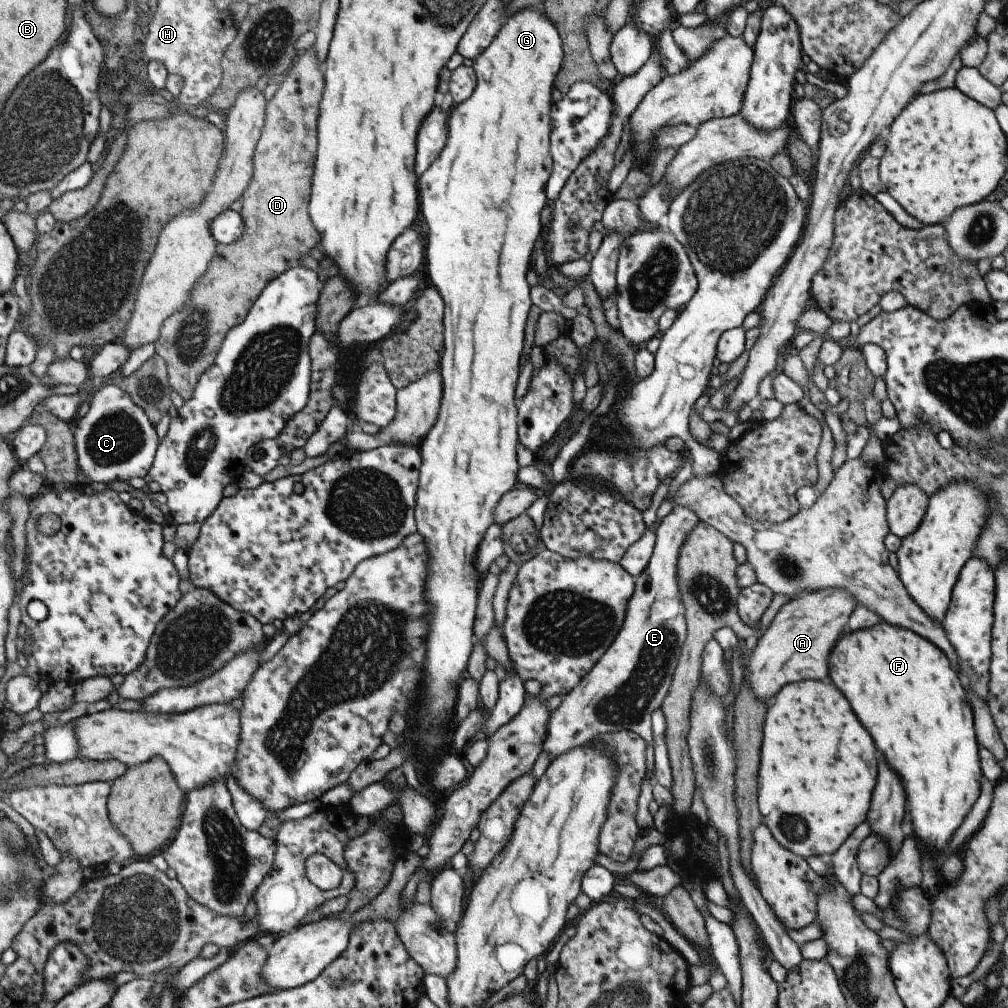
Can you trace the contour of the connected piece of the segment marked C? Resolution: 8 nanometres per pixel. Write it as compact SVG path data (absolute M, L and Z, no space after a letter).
M102 386L89 401L89 409L71 425L76 470L90 483L145 478L159 444L155 427L145 412L119 386Z

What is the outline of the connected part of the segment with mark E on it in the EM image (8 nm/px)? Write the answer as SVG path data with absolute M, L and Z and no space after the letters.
M672 507L658 522L654 532L654 545L645 570L634 576L634 590L626 604L625 616L617 632L617 636L603 652L603 656L593 664L593 668L581 677L581 680L566 694L563 695L559 705L549 714L547 734L543 740L543 752L547 754L548 762L555 760L559 754L579 748L589 743L589 740L599 734L629 730L640 736L647 745L653 748L651 734L651 712L660 708L665 700L673 672L677 668L681 647L686 637L686 622L684 619L685 608L679 598L675 570L677 570L677 556L679 548L685 542L685 536L701 522L693 510Z

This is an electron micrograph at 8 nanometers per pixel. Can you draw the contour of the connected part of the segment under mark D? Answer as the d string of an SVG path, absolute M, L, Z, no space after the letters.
M311 44L311 47L307 48L307 50L297 53L289 70L287 70L283 76L278 79L278 87L265 105L265 120L263 128L261 129L261 134L257 139L255 150L253 151L251 178L249 180L249 184L245 186L245 190L241 192L243 201L238 213L241 214L241 218L243 218L243 226L245 226L245 230L243 230L243 234L241 234L241 238L239 238L237 242L232 242L228 245L216 244L214 252L215 256L209 260L209 266L207 266L205 276L201 278L201 282L199 282L199 284L195 282L195 284L193 284L193 288L191 288L191 292L189 292L189 302L187 302L181 310L173 312L171 316L168 316L165 320L163 320L163 324L161 324L161 328L159 329L159 336L153 343L155 348L154 352L161 356L165 362L166 374L168 376L168 384L170 385L170 388L175 390L175 392L177 392L184 401L193 396L193 389L195 388L197 379L203 374L204 370L207 370L207 368L213 364L213 359L217 354L217 349L229 328L233 328L235 324L243 322L243 318L245 318L245 315L249 312L249 308L251 308L253 301L257 298L257 296L259 296L263 288L267 286L267 283L270 280L273 280L273 278L277 278L277 275L283 272L283 268L287 268L287 264L297 262L297 252L299 252L299 256L301 256L301 254L305 254L309 248L313 248L313 246L317 244L315 228L311 228L311 222L307 220L307 196L309 196L311 166L313 166L313 160L315 160L315 158L313 158L313 148L315 148L317 102L321 100L321 88L323 88L323 80L321 80L321 72L319 72L319 68L321 68L321 66L323 66L323 62L321 62L321 64L317 62L315 52L313 52L313 44Z

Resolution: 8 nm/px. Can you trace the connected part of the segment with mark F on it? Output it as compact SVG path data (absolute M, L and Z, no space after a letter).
M877 624L865 630L843 631L833 644L831 656L827 656L827 664L829 678L847 698L853 714L871 736L887 766L899 776L913 836L931 854L943 850L981 790L973 711L951 662L939 648L915 632L890 624Z

